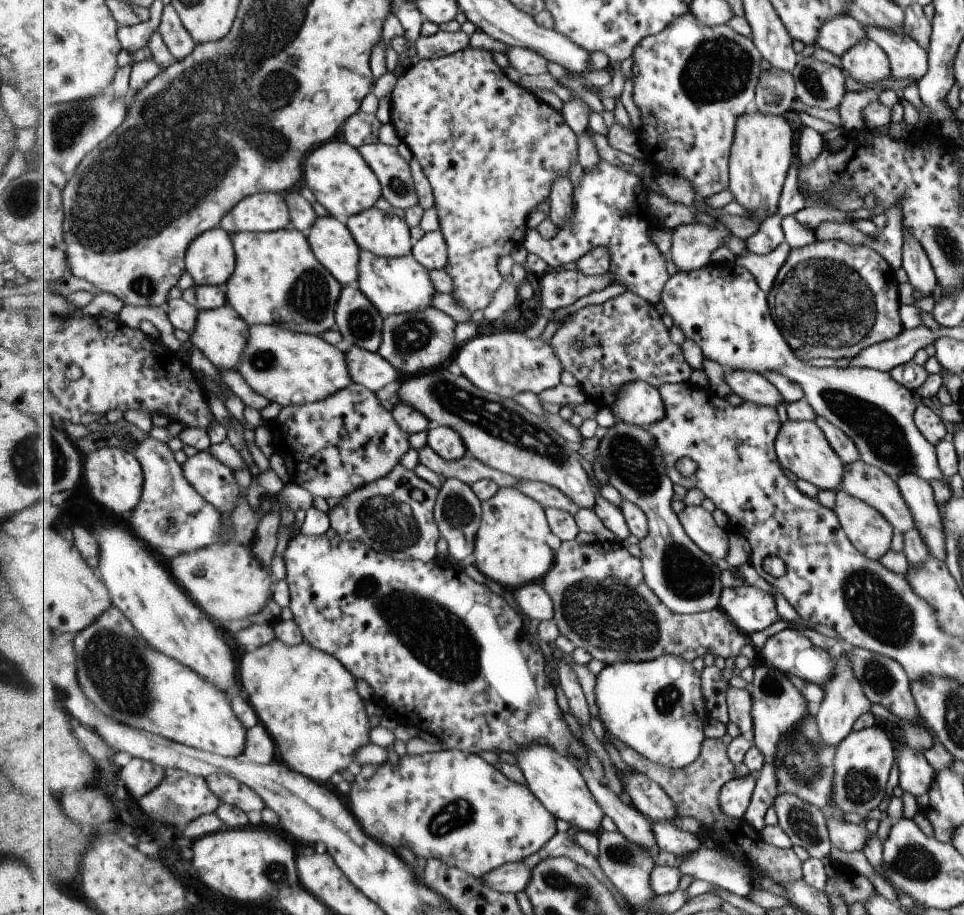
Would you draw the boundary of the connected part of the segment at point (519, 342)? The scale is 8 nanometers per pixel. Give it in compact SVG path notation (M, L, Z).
M482 330L473 340L458 347L454 357L462 374L465 374L477 385L477 388L495 393L503 398L515 398L521 392L533 392L536 395L562 383L564 372L561 358L555 354L550 340L540 336L531 339L525 334L514 331L485 334Z

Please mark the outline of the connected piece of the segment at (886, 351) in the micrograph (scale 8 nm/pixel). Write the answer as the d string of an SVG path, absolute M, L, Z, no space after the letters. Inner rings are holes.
M925 325L913 329L901 329L901 332L890 338L864 348L859 355L841 362L841 365L875 369L889 372L889 370L913 358L913 354L931 344L935 336Z

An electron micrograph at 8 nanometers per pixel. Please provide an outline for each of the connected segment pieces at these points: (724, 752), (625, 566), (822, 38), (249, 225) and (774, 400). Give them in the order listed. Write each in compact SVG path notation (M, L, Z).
M605 733L605 736L619 750L621 758L627 766L636 772L649 776L651 780L657 781L665 789L665 792L672 796L680 816L690 816L699 820L701 832L705 838L713 840L717 844L717 849L731 852L737 858L737 862L749 866L753 878L769 878L774 884L781 886L790 885L796 880L802 879L805 860L799 858L794 847L782 849L767 844L760 836L760 832L756 832L756 829L748 821L745 821L744 818L731 818L721 808L721 791L725 784L738 776L736 764L728 755L728 744L718 738L706 739L702 746L701 756L693 764L682 769L674 769L662 764L655 764L648 757L633 750L628 744L619 743L617 738L609 733Z
M576 540L567 541L562 543L555 553L556 562L541 582L555 603L553 619L560 634L568 636L577 648L584 648L592 658L600 660L605 665L652 661L664 654L680 656L689 662L695 658L703 658L705 654L711 654L715 658L736 659L741 654L741 648L750 643L747 634L742 633L736 624L732 624L728 613L720 607L697 614L673 612L645 580L642 560L633 556L620 541L597 541L585 546L577 544Z
M833 16L831 20L825 20L825 24L821 24L815 46L841 58L861 40L867 40L863 27L853 17Z
M263 192L248 196L221 220L220 226L231 235L265 233L286 229L292 222L284 194Z
M731 370L729 374L724 374L724 380L732 392L743 401L753 401L757 404L773 406L773 408L779 406L779 404L787 404L783 394L764 374L753 371Z

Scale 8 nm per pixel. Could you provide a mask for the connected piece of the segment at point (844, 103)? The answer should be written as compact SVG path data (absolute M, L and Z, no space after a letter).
M865 88L865 90L845 93L845 96L839 102L837 106L837 112L839 112L839 118L841 120L844 130L859 130L864 126L862 118L859 116L861 110L869 104L869 102L875 102L878 100L879 92L882 92L885 88Z

